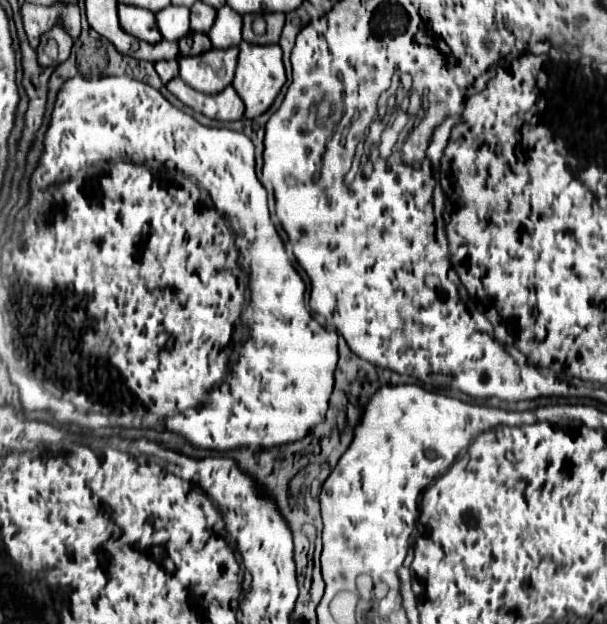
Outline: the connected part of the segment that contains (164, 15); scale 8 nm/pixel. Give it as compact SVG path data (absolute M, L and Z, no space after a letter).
M171 5L163 11L159 11L155 15L155 19L157 19L159 33L167 41L179 41L181 37L185 37L191 31L189 29L189 9L187 7Z

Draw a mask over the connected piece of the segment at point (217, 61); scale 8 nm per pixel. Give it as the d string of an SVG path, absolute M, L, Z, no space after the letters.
M209 49L199 57L181 57L179 59L179 75L201 93L219 93L227 85L231 85L235 75L239 49Z

